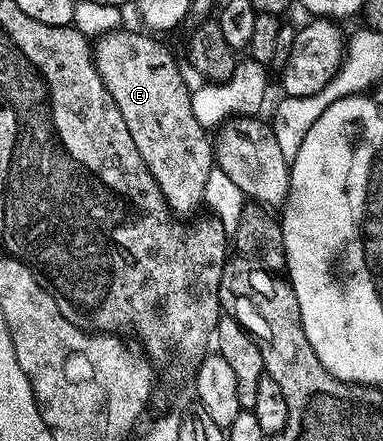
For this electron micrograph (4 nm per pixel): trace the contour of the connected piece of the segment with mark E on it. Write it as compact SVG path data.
M120 27L96 38L92 50L96 71L112 100L118 106L119 113L122 114L123 121L130 130L131 139L139 150L140 156L143 157L147 169L151 169L157 184L165 194L165 203L178 217L192 216L194 214L192 211L205 202L207 177L215 169L214 142L208 130L198 121L198 112L193 105L189 87L170 49L155 40L158 38L146 32L143 34L125 30L126 28Z

